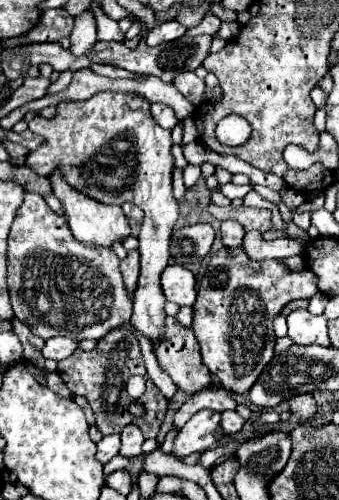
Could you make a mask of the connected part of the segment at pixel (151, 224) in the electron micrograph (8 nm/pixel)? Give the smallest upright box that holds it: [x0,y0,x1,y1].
[26,91,178,341]

